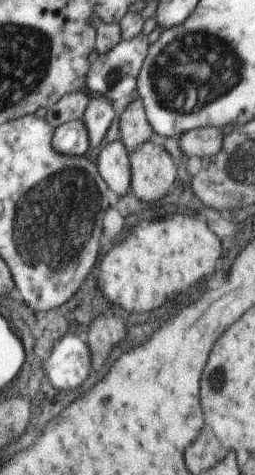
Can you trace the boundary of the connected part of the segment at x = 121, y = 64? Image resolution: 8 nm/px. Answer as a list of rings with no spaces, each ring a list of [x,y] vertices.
[[[141,34],[134,39],[121,40],[107,54],[97,55],[89,71],[85,90],[90,95],[109,97],[112,101],[122,101],[137,89],[137,77],[148,51],[147,37]]]

